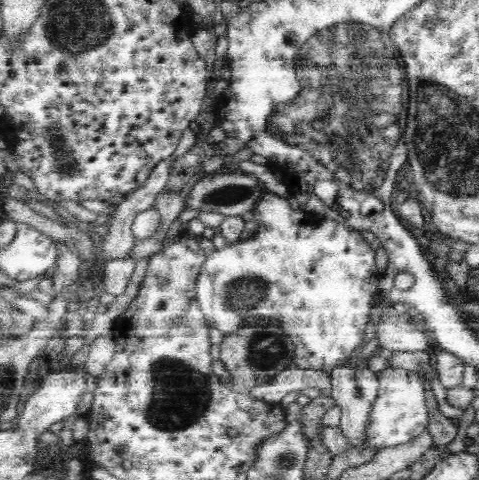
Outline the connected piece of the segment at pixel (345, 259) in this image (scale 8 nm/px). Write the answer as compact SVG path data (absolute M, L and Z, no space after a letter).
M272 188L272 192L266 189L266 194L262 195L255 204L254 219L258 223L256 234L248 240L238 241L237 243L226 244L221 249L216 249L203 262L200 275L197 277L197 286L195 291L201 311L204 313L207 323L214 328L218 328L225 334L236 333L240 328L244 328L246 324L276 324L282 330L283 336L291 338L295 346L295 355L293 362L297 367L303 369L330 371L335 366L349 363L349 360L356 354L361 353L361 347L366 326L368 326L368 315L372 306L377 302L379 294L379 282L376 282L376 266L374 263L374 251L370 248L370 243L364 239L359 230L346 226L344 223L335 222L333 219L324 220L318 226L310 226L306 224L304 211L295 210L290 204L289 199L282 198L280 194L276 194L276 188Z

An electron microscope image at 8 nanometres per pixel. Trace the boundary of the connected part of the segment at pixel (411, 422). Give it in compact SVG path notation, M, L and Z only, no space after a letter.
M397 368L384 369L377 373L381 388L373 404L372 424L368 429L368 440L358 450L372 447L374 452L388 447L408 443L424 433L429 422L429 408L425 399L425 386L416 371Z

